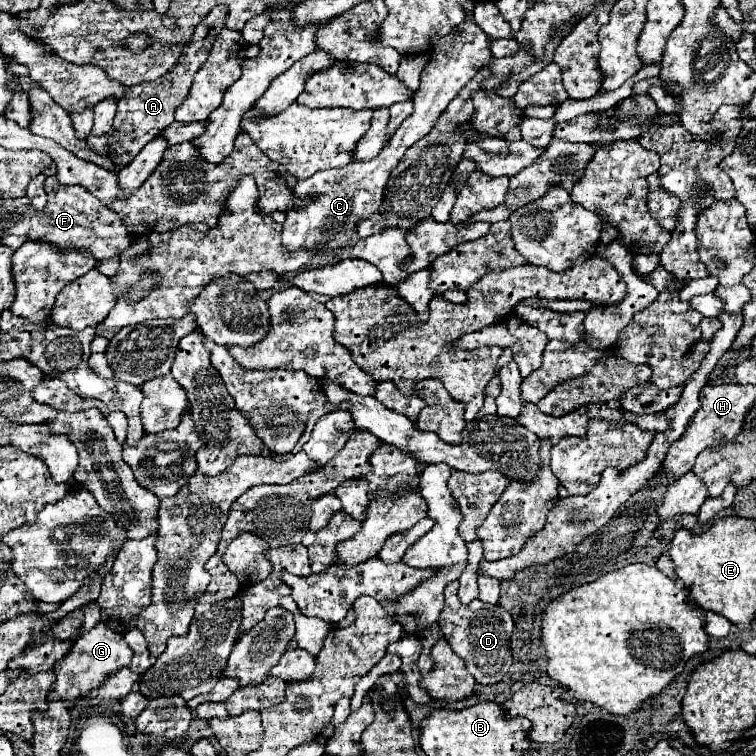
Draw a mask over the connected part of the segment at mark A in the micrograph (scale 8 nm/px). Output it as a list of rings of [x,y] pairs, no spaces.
[[[216,6],[208,12],[208,16],[204,16],[204,20],[196,26],[192,40],[184,46],[184,52],[180,54],[180,60],[174,64],[174,68],[170,72],[166,72],[162,78],[154,80],[154,82],[144,82],[138,86],[130,86],[128,92],[120,98],[118,102],[118,114],[114,118],[114,126],[112,126],[112,152],[114,152],[114,164],[118,168],[130,164],[134,160],[134,156],[150,142],[154,140],[168,124],[174,122],[174,110],[184,102],[184,98],[190,92],[190,84],[194,80],[194,74],[198,72],[198,68],[208,60],[210,50],[214,46],[216,36],[220,34],[224,26],[224,18],[228,16],[228,8],[224,6]]]

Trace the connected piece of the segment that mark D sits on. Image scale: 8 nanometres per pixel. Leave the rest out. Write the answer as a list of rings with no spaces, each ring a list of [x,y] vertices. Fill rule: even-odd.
[[[450,582],[444,590],[446,604],[440,612],[440,630],[444,632],[446,640],[450,642],[452,650],[464,658],[468,672],[480,684],[496,684],[504,678],[508,668],[512,666],[512,652],[510,652],[510,634],[514,628],[512,616],[502,606],[492,606],[482,600],[472,600],[470,604],[462,604],[458,600],[458,582]]]

